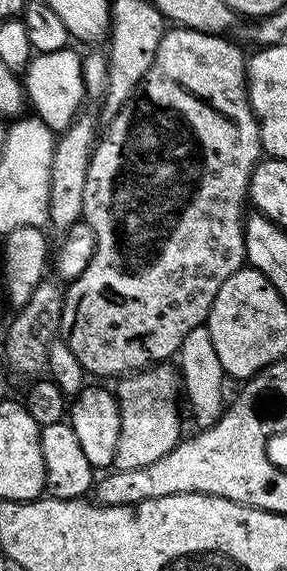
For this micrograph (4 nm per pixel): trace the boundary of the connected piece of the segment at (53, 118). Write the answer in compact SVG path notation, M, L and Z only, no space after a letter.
M66 47L50 53L30 56L29 66L23 70L24 96L28 104L33 104L32 112L43 121L54 134L60 135L82 112L81 104L87 101L83 83L82 54L73 47Z

